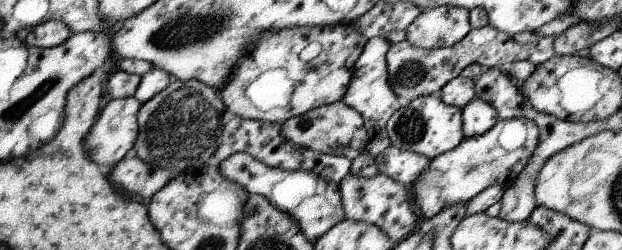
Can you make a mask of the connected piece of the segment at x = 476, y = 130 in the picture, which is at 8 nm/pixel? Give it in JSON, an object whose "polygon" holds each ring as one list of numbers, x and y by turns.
{"polygon":[[475,98,462,110,463,135,467,139,481,136,498,121,497,111,487,101]]}

